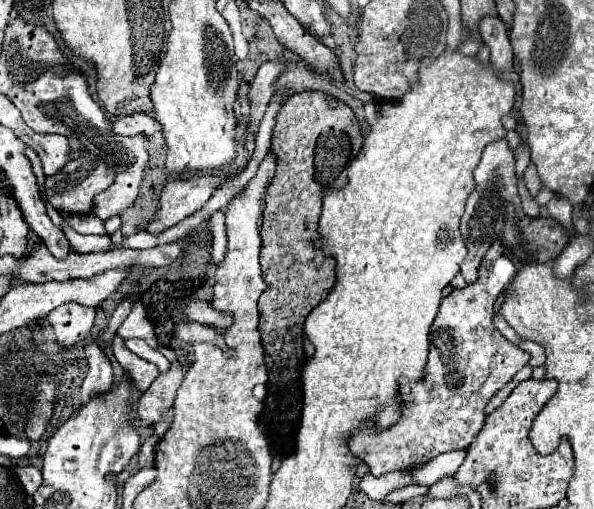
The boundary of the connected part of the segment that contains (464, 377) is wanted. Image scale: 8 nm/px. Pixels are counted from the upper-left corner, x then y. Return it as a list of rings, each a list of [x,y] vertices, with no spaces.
[[[481,262],[479,266],[479,276],[473,284],[469,284],[463,290],[453,290],[449,296],[441,300],[439,312],[435,316],[435,322],[431,326],[431,348],[429,348],[429,362],[427,362],[427,372],[423,382],[415,382],[411,386],[411,394],[407,396],[407,408],[401,416],[401,420],[383,432],[367,432],[361,428],[355,432],[351,438],[351,452],[355,452],[359,458],[363,458],[371,470],[373,476],[385,476],[389,472],[411,472],[417,466],[429,462],[431,458],[443,454],[443,452],[453,452],[453,450],[463,450],[467,448],[477,434],[485,426],[485,408],[491,402],[491,398],[505,388],[513,376],[529,362],[529,352],[517,348],[509,340],[505,340],[493,326],[493,304],[505,288],[497,288],[497,294],[491,286],[491,270],[493,264]]]

